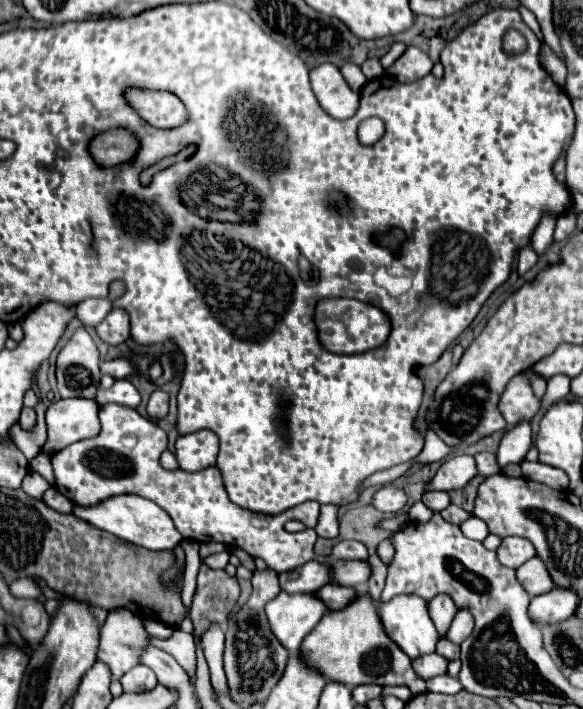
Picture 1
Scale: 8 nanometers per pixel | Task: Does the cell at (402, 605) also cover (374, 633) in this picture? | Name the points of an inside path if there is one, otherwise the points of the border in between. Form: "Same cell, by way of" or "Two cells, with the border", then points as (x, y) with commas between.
Two cells, with the border (378, 603), (378, 615), (383, 623), (385, 632), (412, 661)

